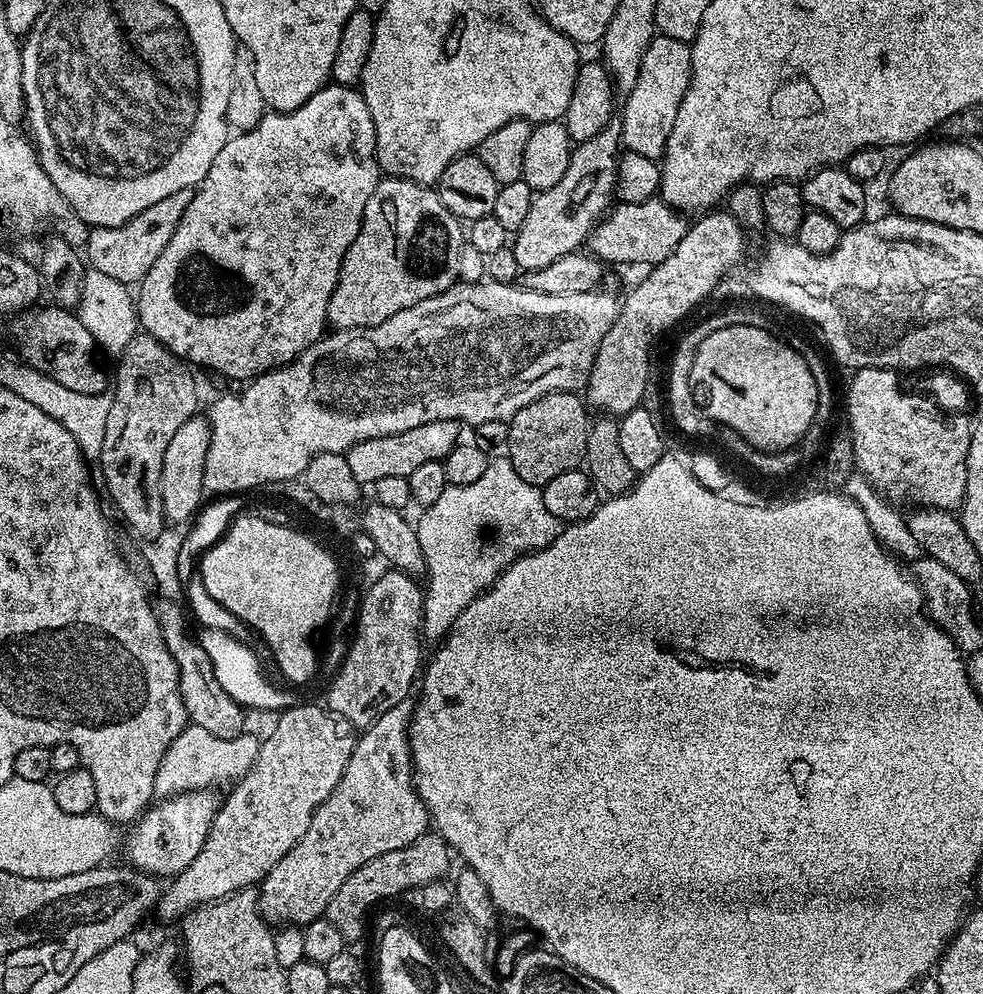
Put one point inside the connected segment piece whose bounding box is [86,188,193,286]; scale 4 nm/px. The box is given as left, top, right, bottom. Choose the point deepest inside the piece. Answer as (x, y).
(126, 252)

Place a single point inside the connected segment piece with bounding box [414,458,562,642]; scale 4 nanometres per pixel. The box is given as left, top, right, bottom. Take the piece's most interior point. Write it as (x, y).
(473, 533)

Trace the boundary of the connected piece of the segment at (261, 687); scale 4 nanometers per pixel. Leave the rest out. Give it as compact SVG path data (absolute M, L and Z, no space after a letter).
M203 627L197 640L210 658L214 666L214 676L222 685L222 690L230 694L233 703L244 705L256 710L283 711L286 708L295 707L299 698L293 689L284 687L276 688L263 674L262 666L255 652L245 641L234 639L225 631L212 630Z

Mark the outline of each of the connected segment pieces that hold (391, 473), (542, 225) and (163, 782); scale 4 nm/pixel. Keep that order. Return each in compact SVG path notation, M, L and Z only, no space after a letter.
M435 420L426 422L426 426L414 426L414 430L363 440L349 448L346 453L350 470L362 486L375 486L378 478L408 477L426 462L443 461L461 439L460 428L461 425L455 420Z
M613 118L594 138L576 144L562 179L544 192L535 193L530 214L515 233L511 250L520 270L533 272L577 251L596 223L609 211L616 191L616 165L622 152L620 121Z
M189 723L178 734L178 738L174 738L167 754L162 758L156 775L155 791L164 796L177 796L179 792L192 792L195 788L211 789L215 780L220 784L227 780L235 782L252 769L252 763L260 753L260 746L259 739L255 740L247 734L227 740L210 734L210 730L202 730L202 726Z

